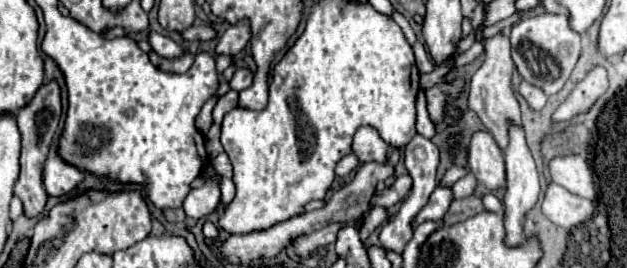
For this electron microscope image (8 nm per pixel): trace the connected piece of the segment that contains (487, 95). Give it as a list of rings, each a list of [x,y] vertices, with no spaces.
[[[495,35],[493,39],[485,41],[485,63],[479,67],[479,71],[471,79],[469,87],[469,107],[479,115],[481,123],[487,127],[487,131],[493,135],[499,149],[507,149],[507,121],[515,121],[515,125],[521,125],[521,113],[519,103],[511,89],[511,75],[515,71],[515,65],[511,61],[509,53],[511,45],[505,35]]]

